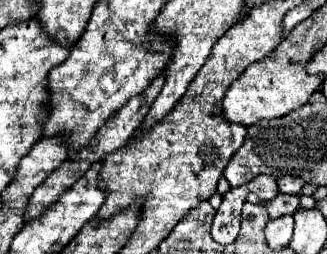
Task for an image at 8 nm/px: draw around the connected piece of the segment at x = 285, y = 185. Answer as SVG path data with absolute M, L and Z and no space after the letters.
M286 174L286 176L282 176L282 178L278 180L278 188L280 188L280 192L284 192L284 194L298 194L304 184L306 184L304 180L300 180L298 176L290 176L290 174Z

